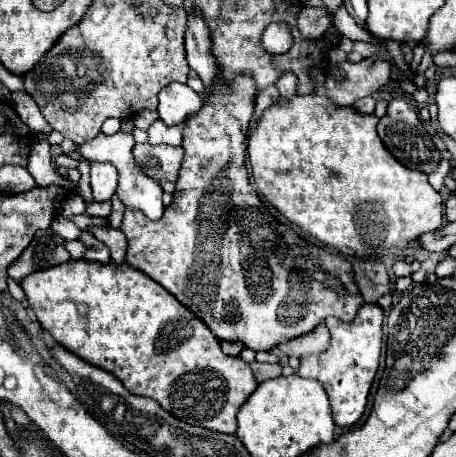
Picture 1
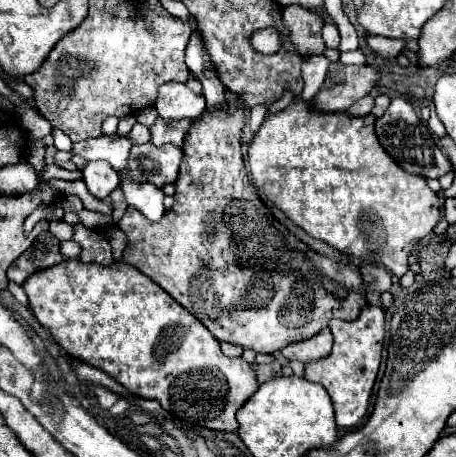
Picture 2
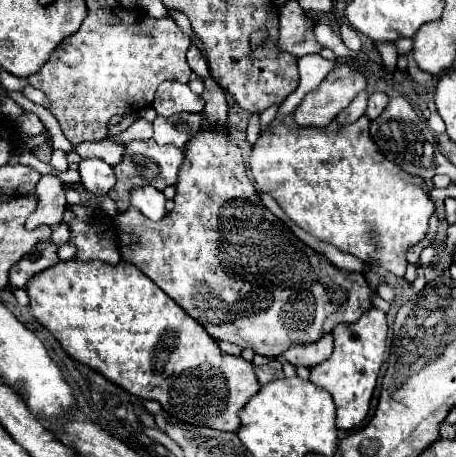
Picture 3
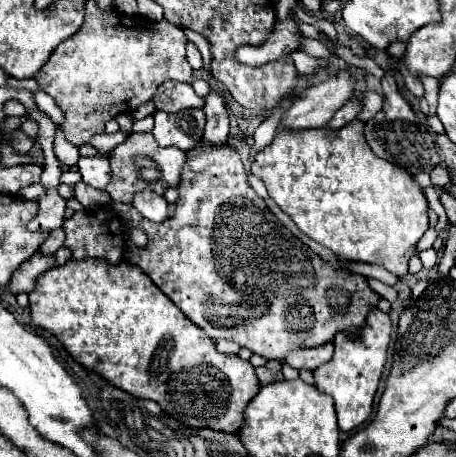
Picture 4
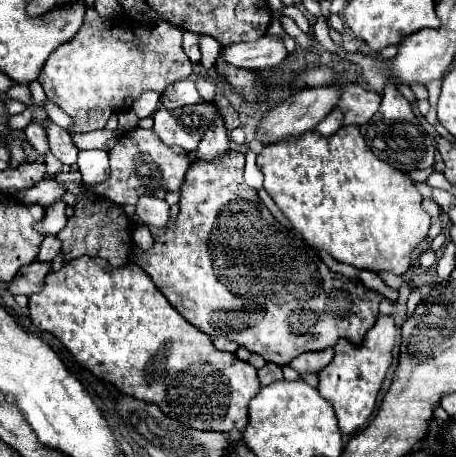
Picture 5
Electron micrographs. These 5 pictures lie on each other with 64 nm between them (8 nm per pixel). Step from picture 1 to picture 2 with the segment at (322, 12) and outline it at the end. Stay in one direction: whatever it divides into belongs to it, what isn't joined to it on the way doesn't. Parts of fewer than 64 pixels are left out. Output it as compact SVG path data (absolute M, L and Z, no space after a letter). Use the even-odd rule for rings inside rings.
M292 4L284 8L284 24L290 30L290 38L302 56L324 52L322 42L324 18L320 16L320 12Z

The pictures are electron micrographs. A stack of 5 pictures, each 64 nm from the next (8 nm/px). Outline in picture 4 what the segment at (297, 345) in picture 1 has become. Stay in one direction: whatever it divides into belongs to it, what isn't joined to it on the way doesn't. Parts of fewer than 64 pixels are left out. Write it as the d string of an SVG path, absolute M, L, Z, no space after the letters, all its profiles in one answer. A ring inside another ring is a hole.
M326 342L318 348L300 348L300 350L292 350L286 354L286 362L300 370L300 368L308 368L308 370L316 370L320 364L328 362L332 358L332 342Z

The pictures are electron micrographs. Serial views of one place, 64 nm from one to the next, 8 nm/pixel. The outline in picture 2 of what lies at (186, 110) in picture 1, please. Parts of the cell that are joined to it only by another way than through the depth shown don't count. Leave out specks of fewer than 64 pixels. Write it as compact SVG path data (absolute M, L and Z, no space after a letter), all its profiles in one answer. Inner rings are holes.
M168 82L158 92L156 110L166 122L196 118L206 110L206 100L180 82Z

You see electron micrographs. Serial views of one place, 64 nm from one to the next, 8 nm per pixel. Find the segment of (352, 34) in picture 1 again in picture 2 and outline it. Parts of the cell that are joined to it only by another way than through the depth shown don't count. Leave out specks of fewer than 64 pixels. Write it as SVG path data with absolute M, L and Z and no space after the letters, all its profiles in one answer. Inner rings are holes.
M364 34L368 46L382 58L392 60L396 58L404 48L406 48L406 40L390 40L390 38L382 38L382 36L374 36L374 34Z

